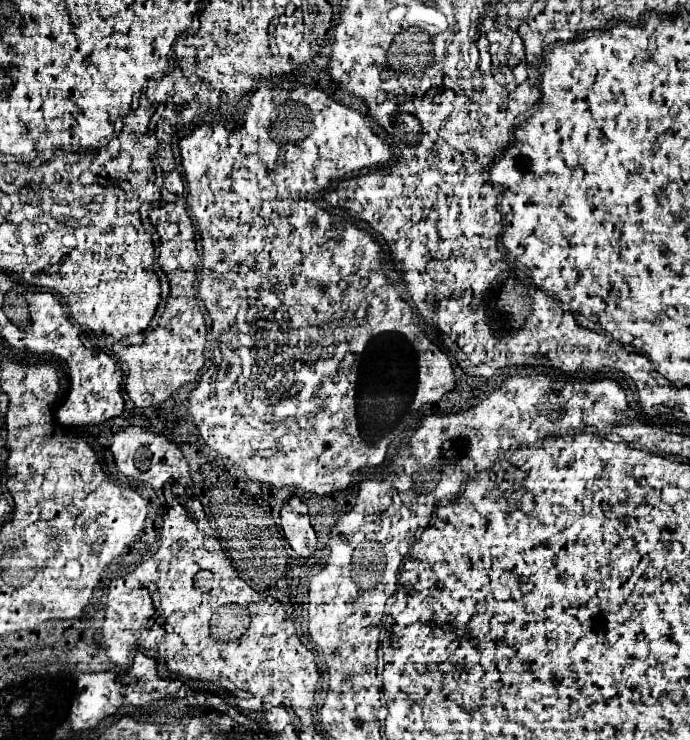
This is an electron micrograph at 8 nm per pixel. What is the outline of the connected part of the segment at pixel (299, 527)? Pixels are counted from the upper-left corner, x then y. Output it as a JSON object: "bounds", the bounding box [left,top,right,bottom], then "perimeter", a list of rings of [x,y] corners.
{"bounds":[281,496,317,558],"perimeter":[[[293,496],[281,510],[281,526],[285,532],[285,538],[289,540],[291,548],[301,558],[311,558],[317,550],[317,536],[309,522],[307,506]]]}

